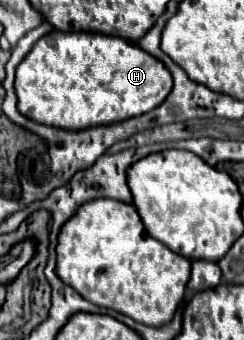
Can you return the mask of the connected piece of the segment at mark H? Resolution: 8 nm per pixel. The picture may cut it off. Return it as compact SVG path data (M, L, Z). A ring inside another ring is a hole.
M49 32L17 66L17 110L39 124L85 130L123 122L157 108L171 92L171 74L137 44L93 32Z

